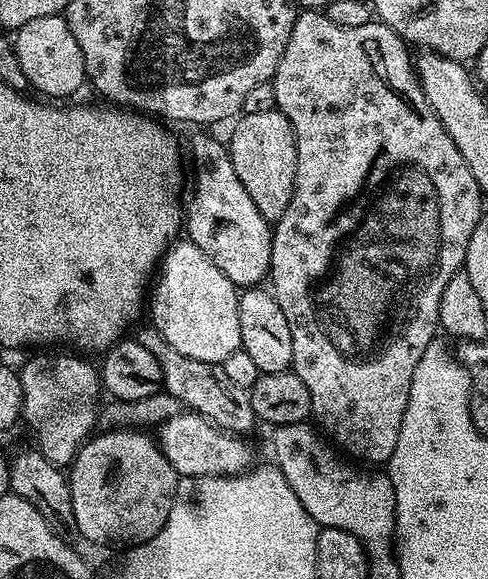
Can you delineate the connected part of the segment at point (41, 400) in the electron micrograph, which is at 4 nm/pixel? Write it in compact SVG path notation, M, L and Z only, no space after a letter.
M70 350L47 352L47 356L32 357L18 372L22 383L22 420L30 423L34 431L37 451L57 468L65 469L74 463L79 448L95 431L94 403L100 393L100 372L86 361L89 359L85 355Z

